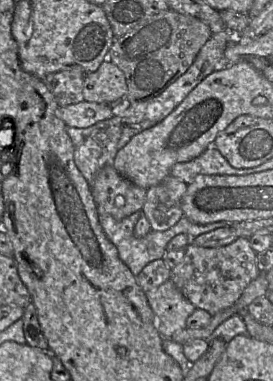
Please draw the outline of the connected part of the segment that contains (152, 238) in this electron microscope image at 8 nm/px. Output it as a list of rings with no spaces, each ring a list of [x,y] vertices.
[[[142,211],[135,212],[130,216],[117,221],[112,216],[105,213],[98,213],[99,223],[107,238],[116,246],[120,259],[137,276],[142,269],[152,261],[163,259],[167,252],[167,245],[173,237],[179,234],[187,234],[191,239],[199,235],[213,231],[218,228],[230,226],[231,223],[219,221],[209,224],[196,224],[183,216],[173,227],[165,231],[151,230],[145,237],[137,238],[134,236],[134,226],[143,215]]]

